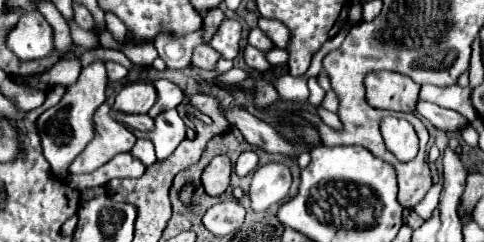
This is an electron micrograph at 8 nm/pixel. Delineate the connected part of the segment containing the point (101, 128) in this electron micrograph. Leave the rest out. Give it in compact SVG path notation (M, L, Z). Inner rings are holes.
M102 104L94 114L94 138L72 162L70 174L88 174L104 166L120 152L130 152L136 136L110 118L110 106Z

